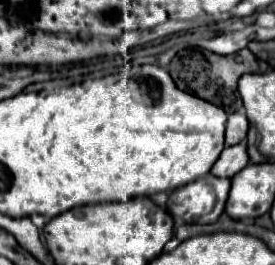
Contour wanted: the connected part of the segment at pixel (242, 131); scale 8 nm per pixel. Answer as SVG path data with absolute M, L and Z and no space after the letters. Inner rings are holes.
M234 111L228 115L226 121L226 145L236 145L246 139L248 133L248 119L242 111Z

